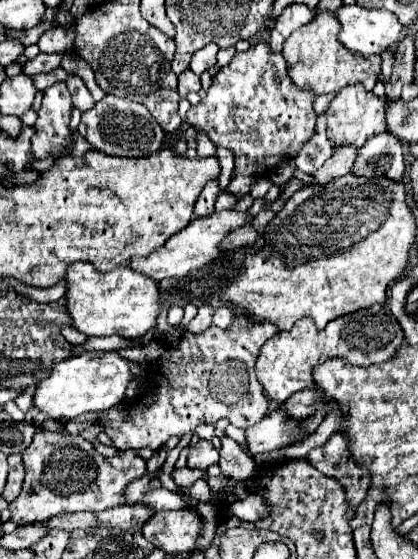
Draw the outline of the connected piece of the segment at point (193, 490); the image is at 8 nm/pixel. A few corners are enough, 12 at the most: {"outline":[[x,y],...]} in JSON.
{"outline":[[198,479],[187,488],[179,486],[178,492],[200,502],[213,499],[209,486]]}

